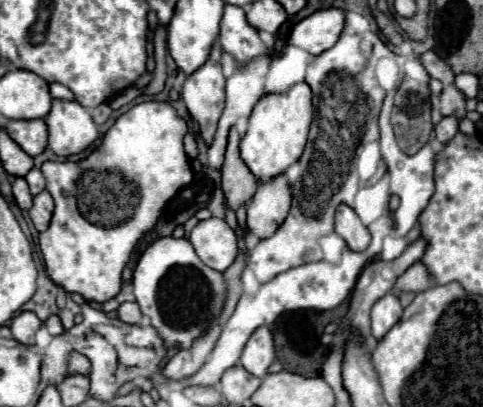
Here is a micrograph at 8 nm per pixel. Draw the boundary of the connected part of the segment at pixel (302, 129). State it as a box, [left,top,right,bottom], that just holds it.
[240,83,312,181]

